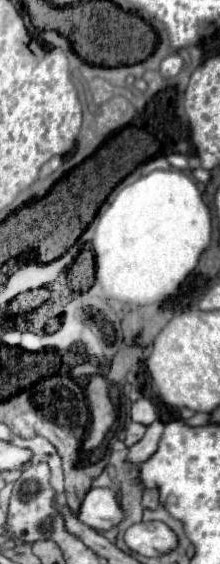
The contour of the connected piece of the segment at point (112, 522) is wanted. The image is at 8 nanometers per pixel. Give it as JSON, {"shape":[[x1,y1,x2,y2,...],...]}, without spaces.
{"shape":[[95,487,87,493,79,511,79,519,95,531,109,531,123,521,123,507,115,491]]}

